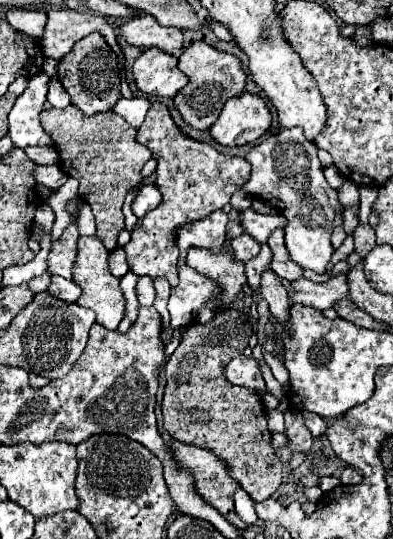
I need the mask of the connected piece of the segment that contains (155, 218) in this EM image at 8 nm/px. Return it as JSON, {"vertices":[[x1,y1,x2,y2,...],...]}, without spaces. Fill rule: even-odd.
{"vertices":[[153,102,143,126,137,130,137,142,145,144,159,160,155,184,161,188,163,202,153,208,131,232,131,242,125,244,127,262,131,272,138,276,167,278,173,286,179,284,177,276,177,230,185,224,207,218,211,212,223,208,229,198,249,180,251,164,241,156,229,156,215,150,207,142,199,142,183,134,165,104]]}

